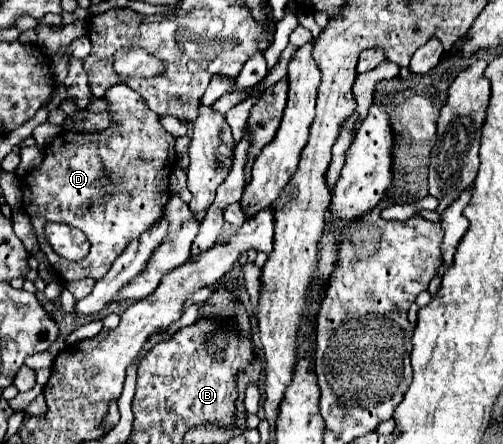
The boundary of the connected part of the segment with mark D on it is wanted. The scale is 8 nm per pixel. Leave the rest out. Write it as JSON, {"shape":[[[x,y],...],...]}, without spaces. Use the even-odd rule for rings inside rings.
{"shape":[[[115,84],[105,98],[111,104],[109,114],[117,122],[117,128],[95,134],[73,134],[71,140],[67,134],[59,134],[45,148],[43,162],[21,182],[23,208],[31,218],[39,248],[65,282],[79,278],[99,280],[135,236],[141,236],[155,220],[161,220],[171,196],[169,174],[175,166],[175,138],[163,130],[159,116],[129,86]],[[47,222],[65,222],[83,230],[91,242],[89,254],[75,262],[55,254],[45,238]]]}

